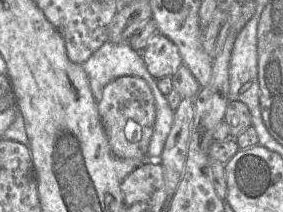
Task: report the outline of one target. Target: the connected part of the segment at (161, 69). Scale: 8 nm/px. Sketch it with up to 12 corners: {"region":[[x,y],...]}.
{"region":[[159,32],[142,57],[156,80],[182,65],[178,47]]}

